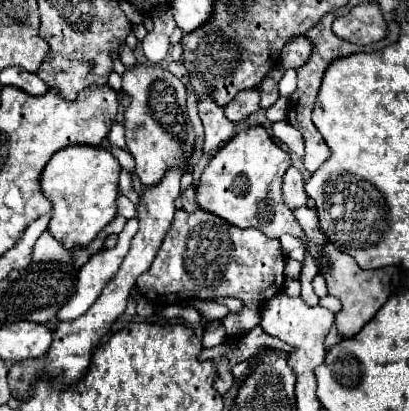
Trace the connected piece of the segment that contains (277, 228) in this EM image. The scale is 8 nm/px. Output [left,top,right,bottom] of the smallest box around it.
[196,127,302,239]

